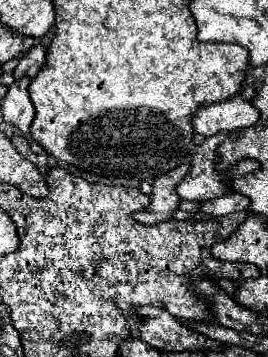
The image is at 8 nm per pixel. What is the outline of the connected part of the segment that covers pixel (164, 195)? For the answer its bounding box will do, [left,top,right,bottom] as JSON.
[133,166,189,224]

